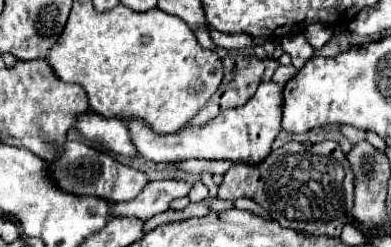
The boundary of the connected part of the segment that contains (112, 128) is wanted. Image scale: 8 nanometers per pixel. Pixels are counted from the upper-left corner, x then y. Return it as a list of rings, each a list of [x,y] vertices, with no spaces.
[[[94,112],[78,116],[74,128],[86,136],[90,142],[100,142],[114,154],[122,156],[138,156],[138,150],[130,138],[130,132],[124,122],[118,118],[102,118]]]

